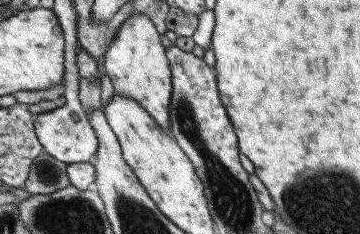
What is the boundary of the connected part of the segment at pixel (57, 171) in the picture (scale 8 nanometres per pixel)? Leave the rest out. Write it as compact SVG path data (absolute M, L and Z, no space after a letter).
M44 153L34 159L23 189L31 195L46 195L71 185L67 163Z

